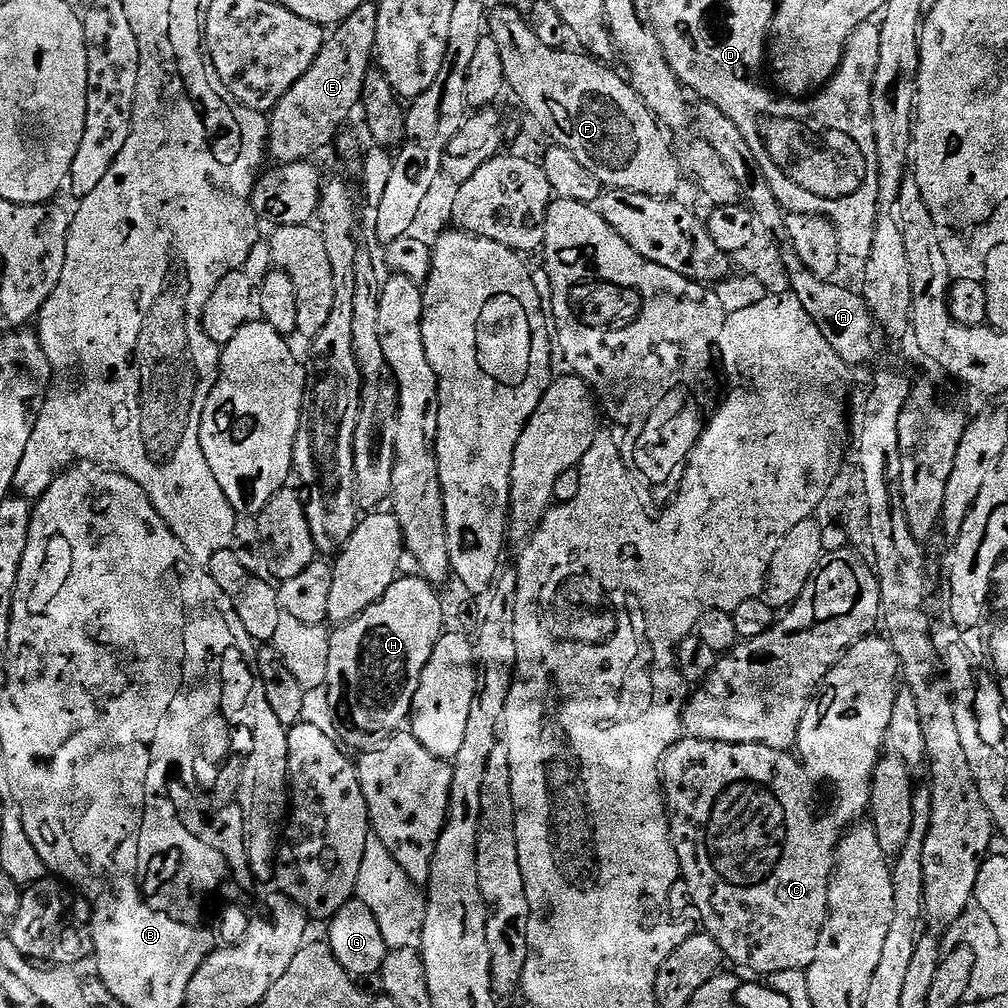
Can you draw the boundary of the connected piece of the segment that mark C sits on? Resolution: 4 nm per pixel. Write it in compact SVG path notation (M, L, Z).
M873 634L864 637L826 674L826 678L802 718L802 726L796 735L795 751L800 752L804 764L799 764L792 757L791 751L779 752L770 746L761 744L727 744L721 740L694 740L681 738L672 749L664 755L660 766L664 799L668 805L668 824L672 828L672 845L676 848L682 884L688 887L688 896L705 924L707 935L718 942L718 946L729 961L740 968L749 968L752 972L771 974L784 970L807 970L816 961L816 951L824 923L828 917L828 888L832 884L834 871L834 853L839 849L840 839L844 833L857 823L869 811L872 798L872 779L880 757L885 755L888 744L890 720L894 715L896 693L902 688L900 659L892 643L883 635Z

